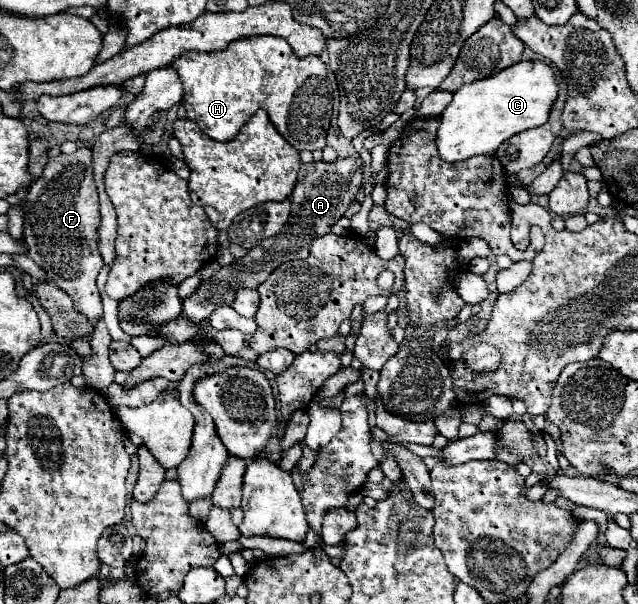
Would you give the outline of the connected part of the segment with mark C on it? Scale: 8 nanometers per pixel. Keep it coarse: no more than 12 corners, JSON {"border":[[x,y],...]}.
{"border":[[523,60],[459,88],[441,114],[445,162],[543,126],[553,68]]}

